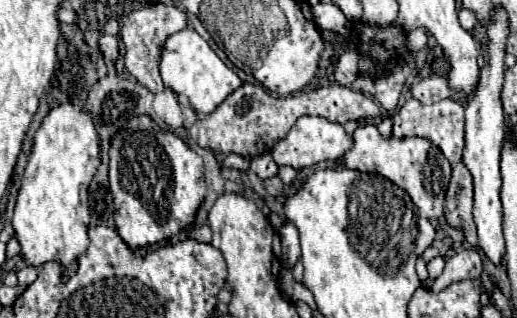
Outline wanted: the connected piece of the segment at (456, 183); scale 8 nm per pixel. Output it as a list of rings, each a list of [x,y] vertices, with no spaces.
[[[464,163],[452,167],[452,179],[446,191],[446,219],[452,227],[460,227],[466,235],[466,241],[472,247],[478,247],[476,225],[472,223],[472,175]]]

